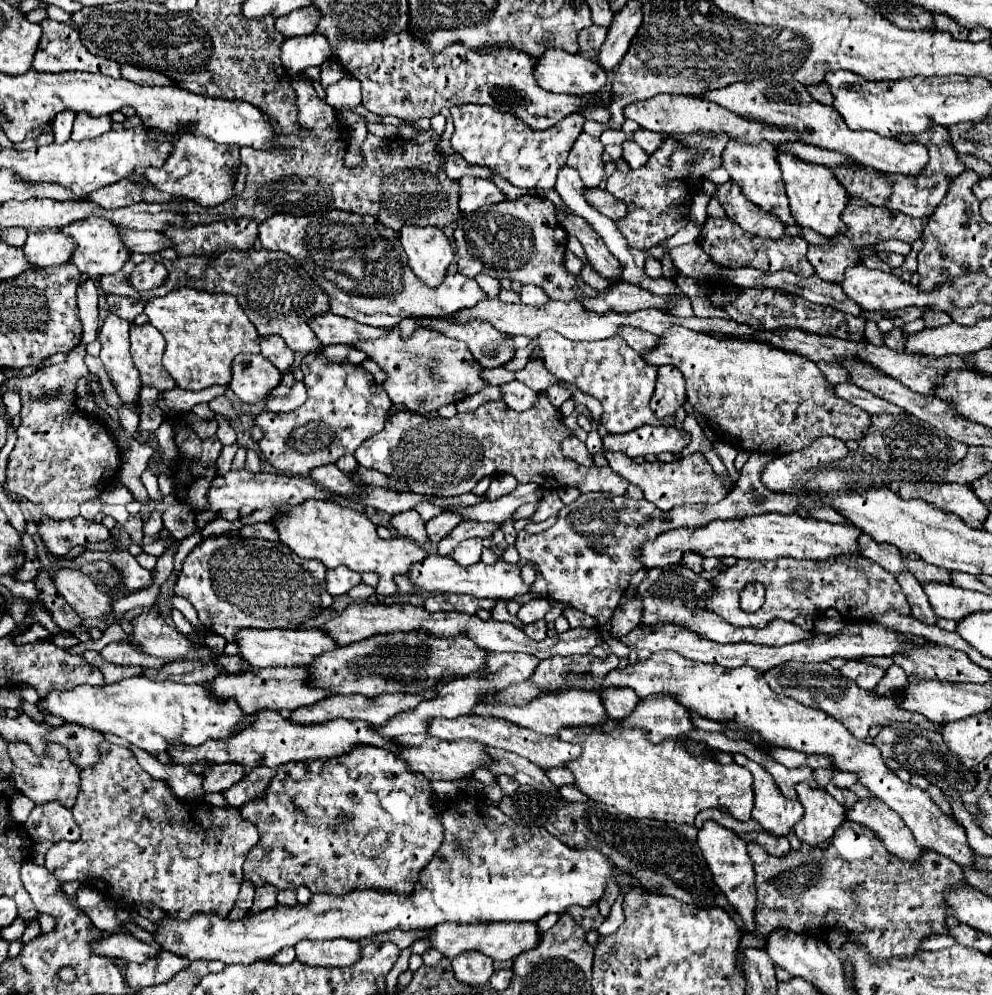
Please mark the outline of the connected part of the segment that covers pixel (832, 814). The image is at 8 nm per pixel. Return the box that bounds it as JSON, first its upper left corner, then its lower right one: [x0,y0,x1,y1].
[794,782,846,846]

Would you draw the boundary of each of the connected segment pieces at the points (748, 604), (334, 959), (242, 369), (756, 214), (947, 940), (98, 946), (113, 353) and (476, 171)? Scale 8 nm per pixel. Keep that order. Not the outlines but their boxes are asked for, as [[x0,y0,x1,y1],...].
[[740,582,764,612],[296,942,360,966],[230,354,280,404],[716,180,784,238],[924,936,954,950],[92,934,162,964],[98,312,142,406],[440,138,492,180]]

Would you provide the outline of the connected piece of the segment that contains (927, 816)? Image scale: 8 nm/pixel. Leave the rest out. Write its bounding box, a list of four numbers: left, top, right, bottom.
[600,652,974,868]

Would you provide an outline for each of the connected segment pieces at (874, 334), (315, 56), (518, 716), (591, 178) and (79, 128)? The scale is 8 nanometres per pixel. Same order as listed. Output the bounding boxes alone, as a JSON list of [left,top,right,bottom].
[[864,320,884,346],[280,32,332,74],[472,690,606,734],[566,132,604,190],[72,114,112,140]]

